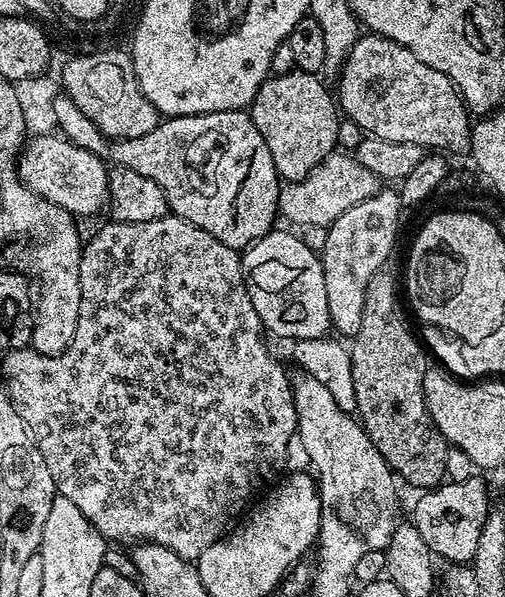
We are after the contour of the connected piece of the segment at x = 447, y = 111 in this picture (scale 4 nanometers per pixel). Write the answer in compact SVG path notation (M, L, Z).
M360 35L340 75L338 107L346 119L348 116L357 127L364 128L362 131L366 135L385 138L389 142L417 142L417 146L425 150L452 148L459 152L470 145L473 116L459 89L448 76L441 74L441 70L433 70L433 66L421 62L421 58L417 58L417 54L413 54L405 46L384 36Z

